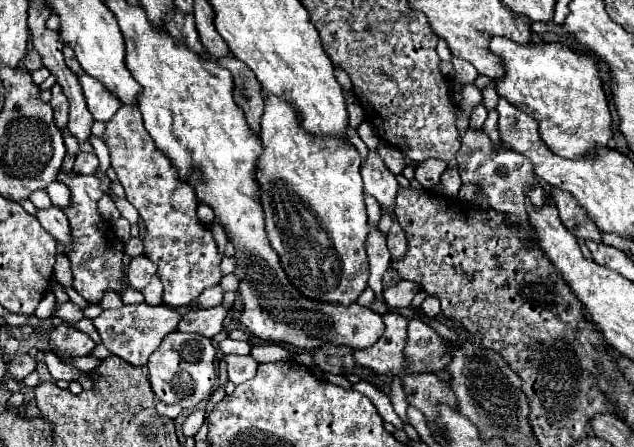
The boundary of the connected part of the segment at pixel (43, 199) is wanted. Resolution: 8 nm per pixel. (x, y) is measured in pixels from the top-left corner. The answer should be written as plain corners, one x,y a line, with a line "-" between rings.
46,190
32,192
32,194
30,194
30,202
32,202
36,208
48,208
48,206
52,206
50,196
48,196
48,192
46,192

